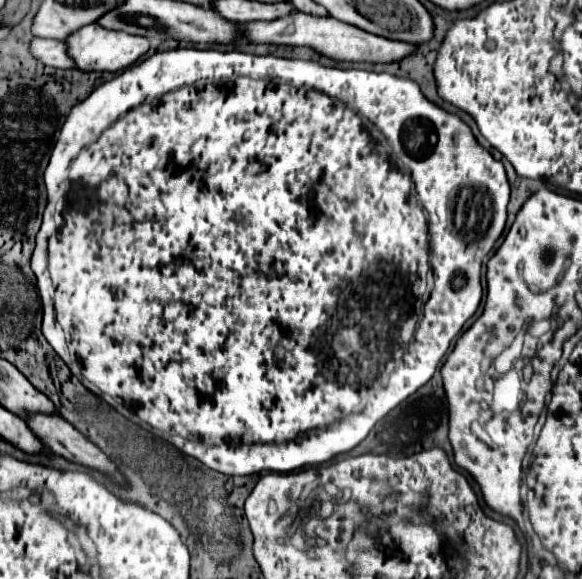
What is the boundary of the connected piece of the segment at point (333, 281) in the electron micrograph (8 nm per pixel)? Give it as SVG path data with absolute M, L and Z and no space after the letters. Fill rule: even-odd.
M179 48L179 50L153 54L145 62L141 62L137 66L131 66L131 68L123 70L119 76L111 78L109 82L97 86L83 102L75 104L73 112L67 116L43 178L45 178L45 188L47 188L47 208L45 208L45 216L43 216L45 220L43 220L43 226L40 227L36 235L36 245L33 256L31 256L31 268L33 268L35 276L37 276L37 288L39 288L41 304L43 304L43 336L53 346L53 350L65 360L65 364L71 368L71 372L79 378L79 366L81 366L81 380L85 384L91 384L91 388L111 396L115 400L113 408L117 412L121 412L127 420L139 424L147 431L152 430L155 436L163 438L167 442L173 442L187 456L193 456L199 462L203 462L205 466L209 466L209 468L213 468L213 470L217 470L221 474L227 474L227 476L247 476L247 474L257 474L257 472L263 472L263 470L267 470L267 472L293 472L293 470L299 470L299 468L305 468L305 466L315 466L315 464L329 462L337 454L349 452L359 442L363 442L367 438L367 434L373 430L373 426L385 414L389 414L395 406L399 406L405 398L409 398L415 390L419 390L435 374L435 370L437 370L441 358L445 356L451 340L459 334L463 324L469 318L473 318L473 314L479 308L481 292L483 292L483 288L481 288L481 266L483 266L485 256L491 252L493 244L499 240L499 236L501 236L501 232L505 228L507 204L509 204L509 182L507 182L503 164L499 160L495 160L483 146L479 146L479 142L471 134L469 126L459 116L449 114L443 108L439 108L433 102L429 102L421 94L419 86L413 80L399 78L399 76L393 76L393 74L387 74L387 72L359 70L359 68L341 70L341 68L323 66L323 64L319 64L315 60L277 58L277 56L271 56L271 54L255 56L255 54L245 54L245 52L239 52L239 50L221 52L221 50ZM445 162L449 164L449 168L453 168L453 174L461 172L461 176L465 178L465 184L459 190L451 190L449 178L443 176L445 174L445 166L443 166ZM65 176L71 176L69 190L61 190L61 184L65 184ZM337 208L339 210L343 208L343 212L349 216L349 220L337 220ZM429 260L431 260L431 270L433 270L433 276L435 276L435 284L433 284L433 290L429 294L429 300L423 302L423 294L427 290ZM411 330L413 330L413 338L405 344L403 338L407 338Z

